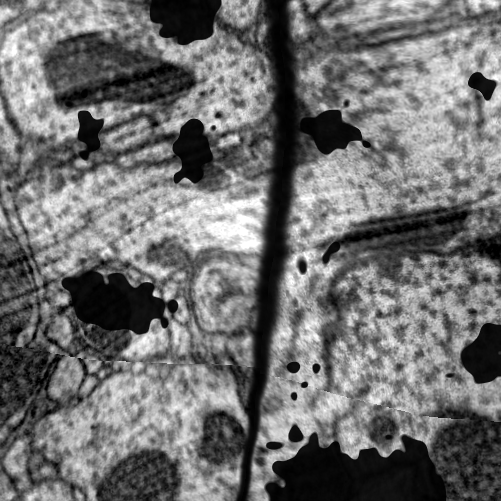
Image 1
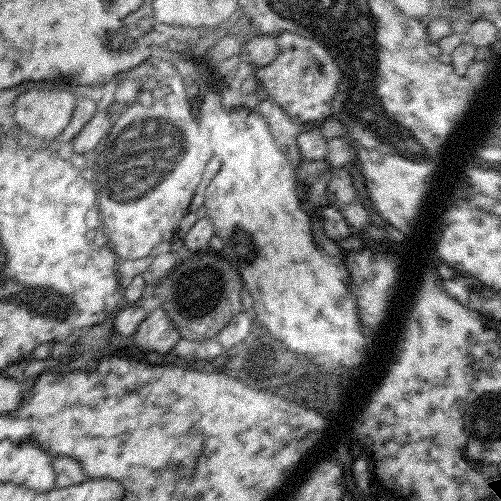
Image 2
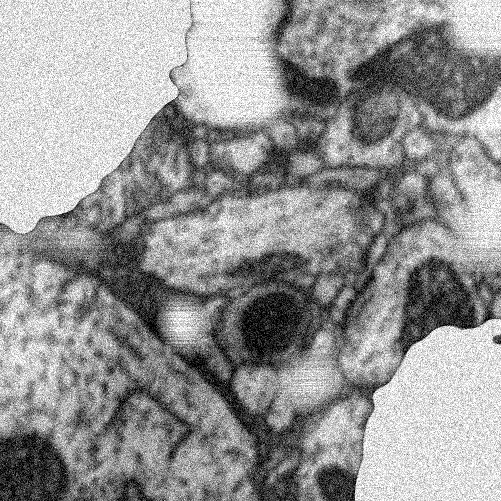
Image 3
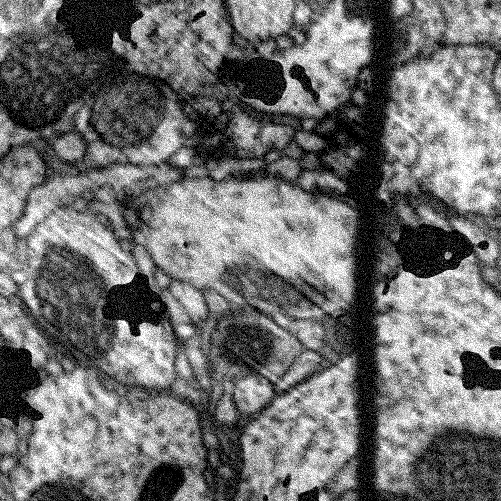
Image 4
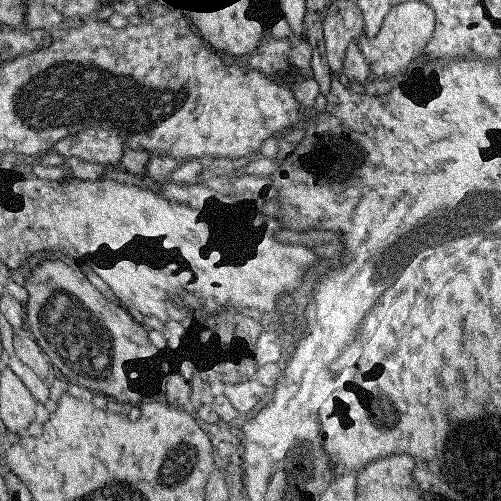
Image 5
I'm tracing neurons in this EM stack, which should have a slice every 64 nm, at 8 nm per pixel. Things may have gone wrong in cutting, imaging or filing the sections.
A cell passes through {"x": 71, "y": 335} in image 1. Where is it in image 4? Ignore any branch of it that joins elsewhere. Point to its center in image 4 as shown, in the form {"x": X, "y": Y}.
{"x": 37, "y": 349}

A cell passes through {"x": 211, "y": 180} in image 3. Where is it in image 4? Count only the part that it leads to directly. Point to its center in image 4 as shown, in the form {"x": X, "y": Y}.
{"x": 286, "y": 168}

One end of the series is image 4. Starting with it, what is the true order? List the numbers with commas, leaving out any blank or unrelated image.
4, 3, 2, 5, 1

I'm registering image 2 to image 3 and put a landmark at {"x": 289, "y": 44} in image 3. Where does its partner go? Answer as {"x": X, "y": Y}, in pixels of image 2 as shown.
{"x": 431, "y": 131}

